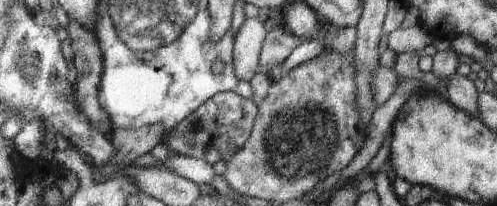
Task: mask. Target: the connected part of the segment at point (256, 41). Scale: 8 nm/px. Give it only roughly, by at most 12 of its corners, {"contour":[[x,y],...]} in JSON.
{"contour":[[257,17],[246,18],[233,38],[238,79],[259,71],[267,34]]}

